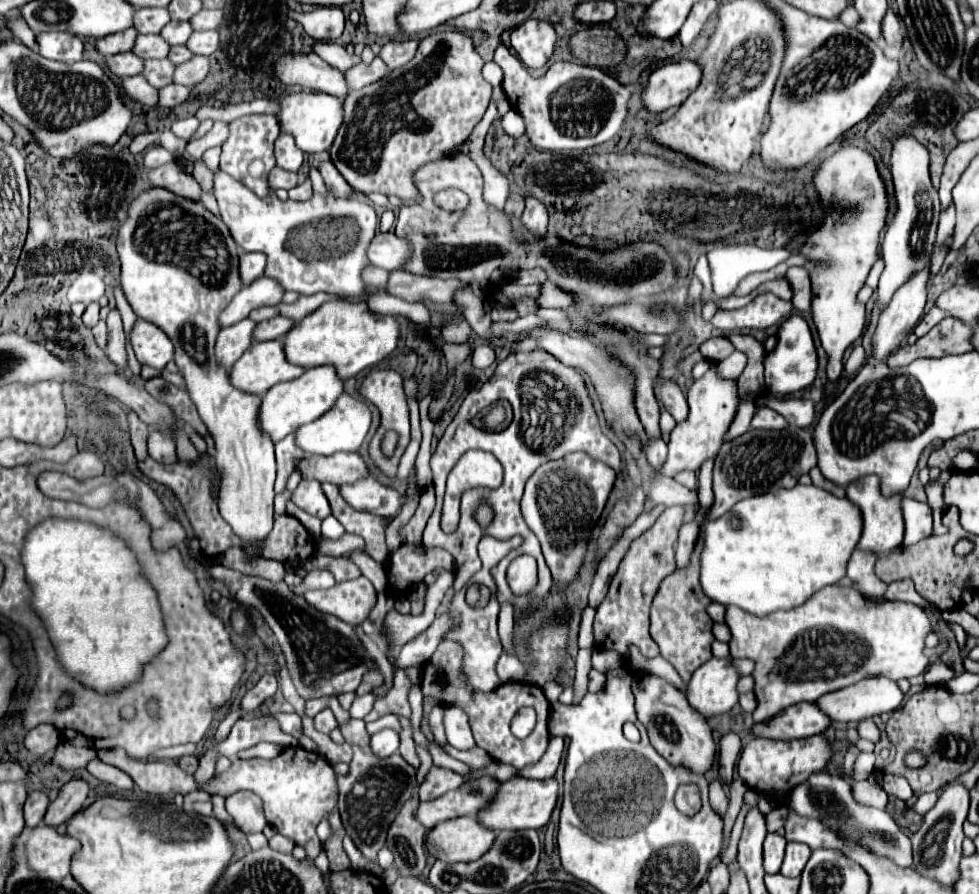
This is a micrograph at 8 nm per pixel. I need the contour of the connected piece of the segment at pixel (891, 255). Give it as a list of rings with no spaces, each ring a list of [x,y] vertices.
[[[898,134],[892,142],[892,160],[890,170],[894,178],[894,190],[896,190],[896,214],[892,224],[886,230],[884,242],[882,242],[882,258],[886,262],[886,268],[880,276],[878,284],[878,306],[884,308],[892,294],[916,272],[922,270],[930,262],[930,254],[936,240],[936,226],[940,216],[940,200],[938,190],[932,186],[930,180],[930,156],[926,146],[914,138],[912,134]]]

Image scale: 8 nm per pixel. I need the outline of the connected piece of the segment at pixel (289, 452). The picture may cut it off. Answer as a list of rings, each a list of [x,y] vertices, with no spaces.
[[[294,434],[280,440],[276,444],[276,462],[278,462],[278,478],[276,478],[276,494],[286,490],[286,480],[294,470],[294,460],[304,458],[304,452],[294,444]]]

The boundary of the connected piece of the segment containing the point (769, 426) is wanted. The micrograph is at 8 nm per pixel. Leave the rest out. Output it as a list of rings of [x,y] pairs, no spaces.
[[[762,408],[754,414],[752,426],[754,428],[764,428],[764,430],[784,430],[788,426],[788,422],[778,412],[774,412],[770,408]]]

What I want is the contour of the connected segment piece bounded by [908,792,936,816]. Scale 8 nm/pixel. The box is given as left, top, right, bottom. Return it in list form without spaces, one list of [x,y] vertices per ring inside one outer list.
[[[928,792],[928,794],[920,794],[918,800],[912,806],[908,806],[908,810],[924,816],[934,804],[936,804],[936,792]]]

